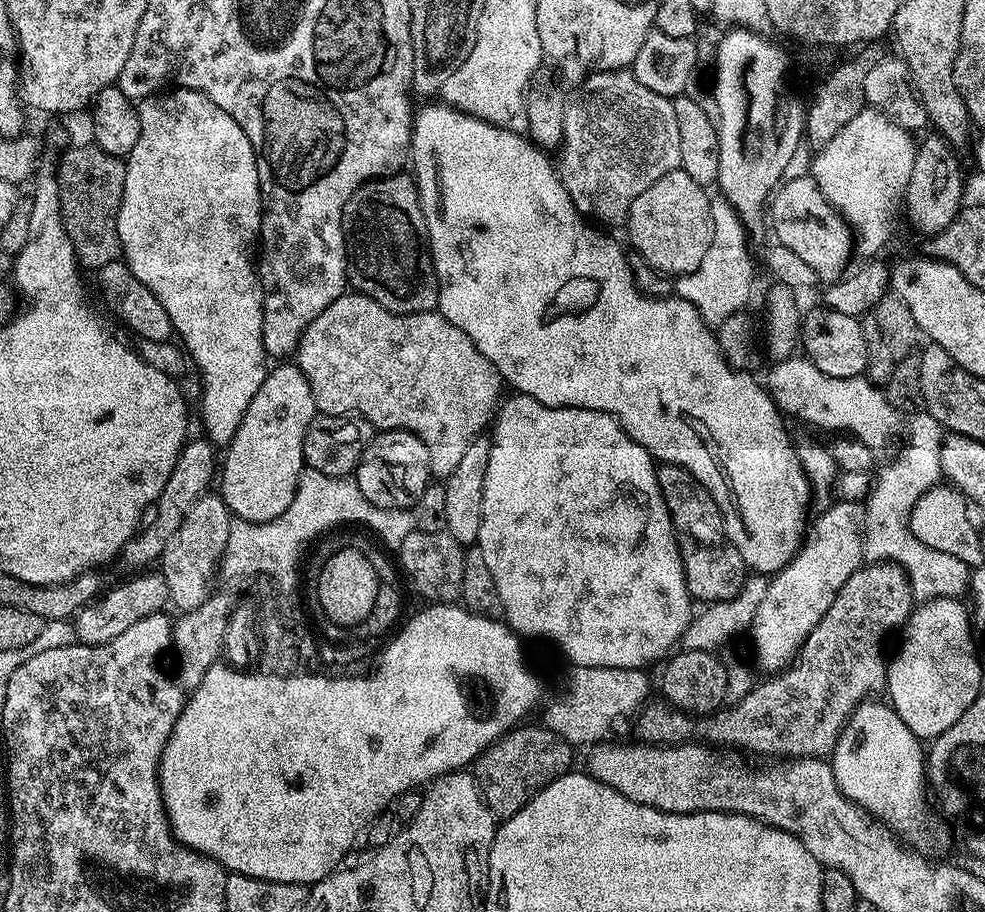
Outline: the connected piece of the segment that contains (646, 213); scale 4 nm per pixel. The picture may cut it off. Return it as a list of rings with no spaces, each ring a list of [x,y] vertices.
[[[678,167],[670,174],[662,174],[662,178],[654,182],[654,186],[642,190],[642,194],[634,198],[626,221],[628,240],[636,247],[635,255],[641,256],[654,271],[675,278],[690,274],[698,270],[698,266],[702,266],[702,258],[706,258],[706,250],[710,250],[714,234],[714,222],[710,214],[712,200],[704,192],[707,192],[705,185],[694,182],[690,174],[686,174],[683,168]]]

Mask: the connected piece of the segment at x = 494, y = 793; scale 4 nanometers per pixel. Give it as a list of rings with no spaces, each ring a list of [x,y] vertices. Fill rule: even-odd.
[[[517,726],[512,731],[504,733],[499,740],[495,740],[474,761],[476,783],[480,785],[483,798],[488,803],[488,809],[497,818],[507,818],[513,816],[518,810],[522,810],[522,806],[526,806],[526,802],[530,802],[530,798],[534,798],[534,794],[541,792],[551,780],[556,779],[557,776],[563,776],[573,767],[572,752],[574,752],[574,748],[567,740],[557,736],[547,726],[539,726],[540,728],[524,727],[528,726]]]

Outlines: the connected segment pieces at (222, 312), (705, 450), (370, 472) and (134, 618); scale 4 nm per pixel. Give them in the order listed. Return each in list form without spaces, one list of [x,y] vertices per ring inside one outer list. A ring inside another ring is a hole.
[[[176,88],[165,91],[163,94],[149,96],[147,100],[139,101],[140,133],[134,150],[126,158],[126,182],[122,202],[118,210],[118,238],[124,263],[130,266],[134,278],[162,302],[166,314],[170,314],[173,333],[178,337],[179,343],[185,352],[191,356],[195,371],[198,374],[200,396],[198,399],[198,413],[203,424],[203,435],[211,440],[213,445],[227,446],[235,436],[247,407],[254,399],[254,394],[262,387],[270,369],[270,360],[264,350],[262,342],[262,318],[264,317],[264,291],[260,285],[260,274],[254,253],[258,248],[260,239],[260,183],[258,182],[258,166],[256,165],[256,151],[250,146],[250,138],[222,110],[222,106],[214,106],[214,102],[204,92],[195,92],[189,88]]]
[[[428,102],[424,109],[415,113],[412,122],[412,147],[410,149],[410,164],[416,167],[414,171],[414,179],[416,182],[416,189],[420,195],[420,205],[422,206],[422,214],[426,218],[426,226],[428,227],[428,245],[432,247],[432,261],[436,267],[436,277],[440,283],[440,302],[438,311],[441,316],[446,317],[450,322],[454,322],[454,326],[458,326],[458,330],[462,330],[466,334],[466,338],[470,338],[470,342],[474,342],[474,346],[478,346],[478,350],[482,354],[486,354],[486,358],[490,358],[490,362],[495,368],[500,371],[501,381],[505,385],[508,384],[521,396],[529,396],[538,402],[542,402],[551,408],[585,408],[586,410],[598,410],[605,412],[615,418],[622,426],[622,430],[626,430],[626,434],[630,434],[630,438],[634,438],[634,442],[638,442],[638,446],[642,446],[646,451],[652,455],[657,461],[665,464],[676,464],[679,468],[685,468],[700,485],[707,490],[710,498],[714,498],[714,502],[720,511],[720,519],[724,522],[724,532],[728,535],[729,542],[738,550],[738,554],[742,554],[744,559],[745,569],[751,570],[756,574],[775,574],[781,572],[786,565],[796,557],[796,553],[800,551],[801,544],[806,539],[806,529],[810,524],[810,515],[808,516],[808,499],[811,498],[812,492],[810,481],[804,473],[802,462],[796,453],[796,445],[793,437],[788,437],[788,432],[784,429],[785,417],[782,415],[776,403],[773,402],[772,397],[768,394],[767,387],[762,386],[755,380],[747,371],[737,370],[728,363],[727,358],[720,350],[720,344],[717,337],[714,335],[713,329],[710,325],[700,317],[700,312],[690,302],[680,299],[679,296],[673,294],[671,296],[647,296],[645,292],[641,292],[640,287],[637,286],[636,280],[632,276],[632,265],[629,257],[624,257],[624,252],[620,249],[620,244],[616,240],[611,240],[604,231],[601,230],[595,223],[589,222],[583,214],[574,206],[574,202],[570,198],[570,194],[566,194],[566,190],[560,181],[559,171],[547,160],[545,153],[541,151],[537,145],[533,144],[527,135],[511,132],[505,128],[499,128],[493,124],[487,124],[485,120],[480,120],[476,116],[471,116],[465,112],[459,112],[457,108],[450,104],[443,102]]]
[[[405,428],[377,431],[358,462],[354,479],[374,506],[415,509],[418,498],[422,498],[433,479],[430,450],[426,450],[422,438]]]
[[[148,570],[143,574],[133,576],[136,576],[133,580],[128,580],[125,584],[110,589],[109,592],[107,589],[103,595],[76,613],[74,623],[79,643],[105,644],[110,642],[110,638],[118,638],[118,634],[130,630],[130,626],[134,626],[134,622],[142,622],[142,618],[146,618],[150,614],[165,611],[164,604],[169,603],[168,587],[159,571]]]

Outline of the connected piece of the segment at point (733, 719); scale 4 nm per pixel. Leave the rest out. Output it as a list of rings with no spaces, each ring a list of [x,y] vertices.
[[[891,562],[865,563],[846,578],[846,586],[838,590],[822,622],[810,630],[800,655],[784,671],[761,679],[746,698],[699,722],[667,702],[645,703],[635,717],[635,739],[675,746],[695,737],[712,746],[725,744],[756,756],[772,756],[768,758],[831,757],[855,708],[885,691],[890,659],[884,653],[887,636],[903,629],[913,611],[912,587],[904,569]]]

